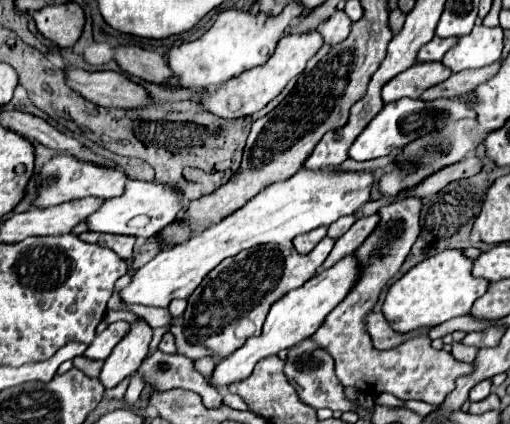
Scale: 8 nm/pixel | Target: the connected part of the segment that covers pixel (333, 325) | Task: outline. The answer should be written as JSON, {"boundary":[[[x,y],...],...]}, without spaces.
{"boundary":[[[405,198],[393,202],[379,210],[381,224],[367,236],[367,240],[353,252],[359,264],[359,280],[345,296],[345,300],[325,318],[325,322],[317,328],[317,336],[309,336],[309,340],[317,342],[319,348],[329,352],[335,360],[337,378],[343,386],[353,386],[361,392],[389,392],[403,400],[423,400],[433,406],[441,404],[441,400],[455,388],[455,380],[459,376],[467,376],[473,372],[473,364],[459,362],[451,352],[435,350],[431,346],[431,338],[427,334],[407,340],[405,344],[391,350],[377,350],[369,340],[369,332],[365,330],[365,316],[379,300],[385,284],[399,272],[405,256],[419,236],[419,198]]]}

